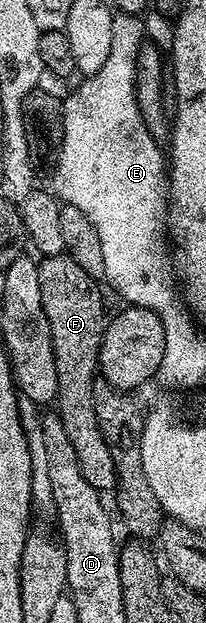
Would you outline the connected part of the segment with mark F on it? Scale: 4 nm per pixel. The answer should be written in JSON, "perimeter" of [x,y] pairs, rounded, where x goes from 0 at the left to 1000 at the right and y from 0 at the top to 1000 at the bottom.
{"perimeter":[[[320,404],[267,406],[248,413],[209,413],[184,421],[180,448],[199,448],[199,493],[218,493],[218,506],[238,512],[238,531],[257,544],[257,570],[277,576],[277,668],[316,685],[316,698],[335,698],[335,711],[354,711],[354,724],[374,724],[374,743],[393,743],[393,762],[451,775],[485,788],[553,787],[558,743],[529,727],[529,711],[510,711],[510,698],[471,679],[471,653],[451,640],[451,621],[481,599],[481,559],[510,526],[500,509],[500,470],[481,465],[485,453],[393,429]]]}

